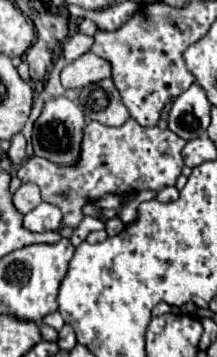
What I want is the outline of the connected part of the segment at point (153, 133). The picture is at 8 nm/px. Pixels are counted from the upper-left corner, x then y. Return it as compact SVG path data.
M128 118L124 126L114 128L100 122L88 122L82 130L82 146L78 162L74 166L58 166L46 158L32 156L20 170L18 178L22 182L34 182L42 190L42 200L58 206L62 210L60 228L78 228L84 218L82 208L88 202L102 198L104 194L136 194L144 190L160 192L164 186L174 186L184 168L182 148L186 140L178 138L172 130L162 130L158 126L140 126L134 118Z

